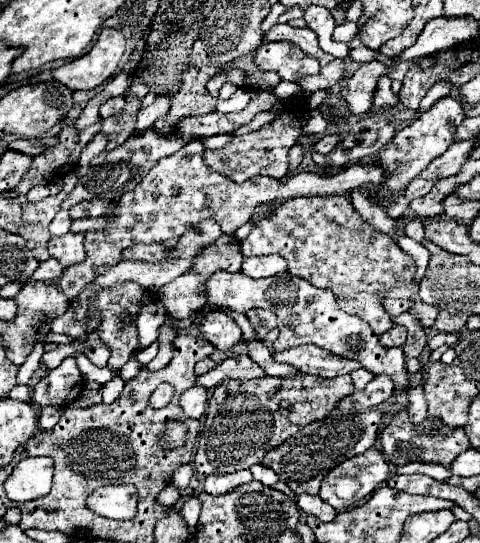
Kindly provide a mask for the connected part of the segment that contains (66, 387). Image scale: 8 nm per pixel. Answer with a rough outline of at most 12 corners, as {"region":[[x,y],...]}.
{"region":[[74,358],[32,388],[32,404],[66,406],[82,392]]}

